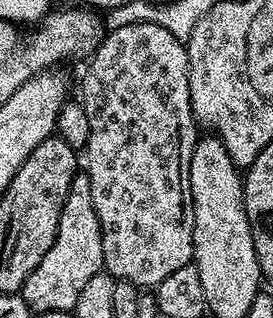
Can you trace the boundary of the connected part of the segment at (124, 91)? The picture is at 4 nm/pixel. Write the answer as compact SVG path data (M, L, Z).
M136 22L112 28L93 51L88 62L90 62L89 68L86 69L85 76L81 79L79 102L85 106L87 125L91 125L91 137L87 148L87 154L89 154L87 174L91 181L91 201L95 201L95 213L99 217L101 226L104 270L108 271L114 279L133 283L138 289L153 289L158 283L171 277L171 273L175 273L175 269L183 269L193 263L195 213L191 197L191 153L199 138L199 124L196 117L193 116L191 103L189 52L186 44L182 40L176 39L171 33L167 33L167 29L163 29L163 25Z

